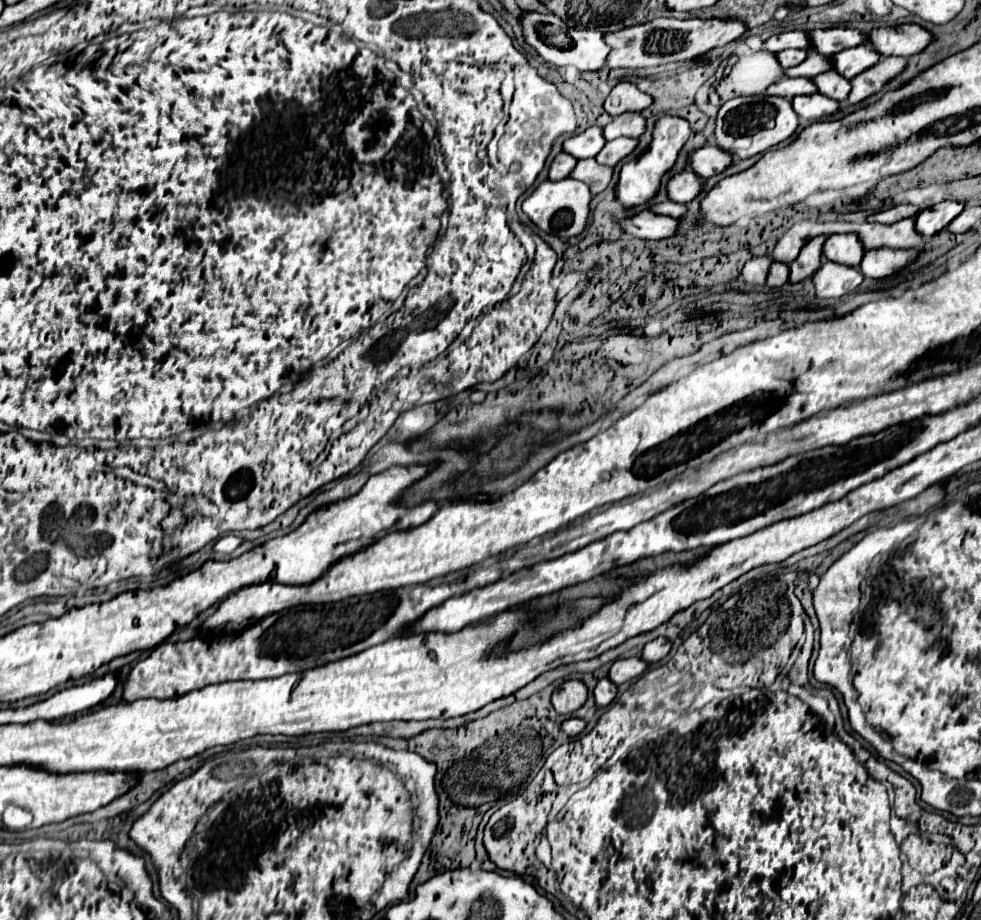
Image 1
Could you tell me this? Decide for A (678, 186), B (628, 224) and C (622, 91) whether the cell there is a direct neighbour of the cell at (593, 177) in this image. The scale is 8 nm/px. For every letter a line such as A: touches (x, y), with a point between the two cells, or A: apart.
A: apart
B: apart
C: apart

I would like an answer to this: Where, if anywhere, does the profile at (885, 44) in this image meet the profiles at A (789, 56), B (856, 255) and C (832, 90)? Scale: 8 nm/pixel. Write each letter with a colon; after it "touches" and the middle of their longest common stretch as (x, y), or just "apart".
A: apart
B: apart
C: apart

